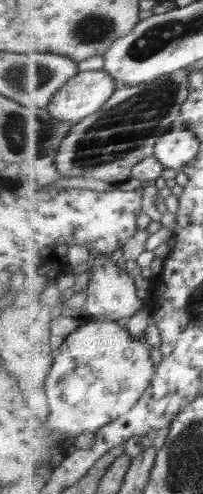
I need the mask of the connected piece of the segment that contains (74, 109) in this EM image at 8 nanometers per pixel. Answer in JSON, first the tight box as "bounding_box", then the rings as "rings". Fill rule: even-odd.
{"bounding_box":[48,68,116,123],"rings":[[[105,68],[80,72],[55,95],[48,108],[54,117],[78,123],[102,110],[116,90],[116,78]]]}

